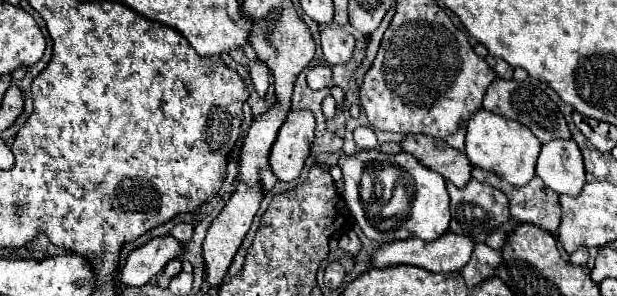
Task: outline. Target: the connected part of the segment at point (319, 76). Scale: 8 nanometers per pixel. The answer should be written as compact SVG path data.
M316 65L308 71L306 81L308 81L310 89L324 89L332 81L332 69L328 65Z

